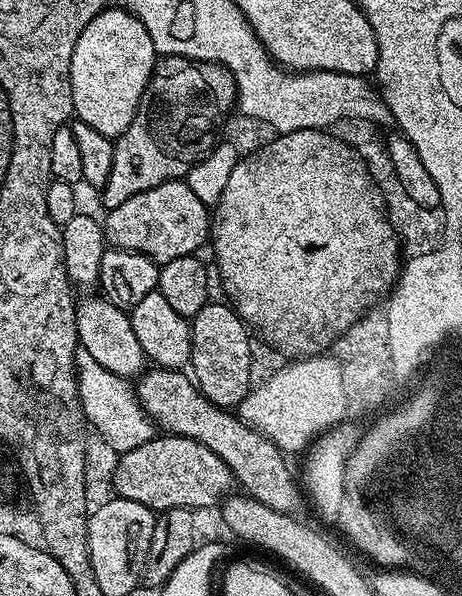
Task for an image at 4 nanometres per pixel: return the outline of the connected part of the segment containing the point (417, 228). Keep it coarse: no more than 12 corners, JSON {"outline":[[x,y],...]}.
{"outline":[[376,118],[332,126],[364,161],[411,257],[443,242],[442,216],[409,197]]}

